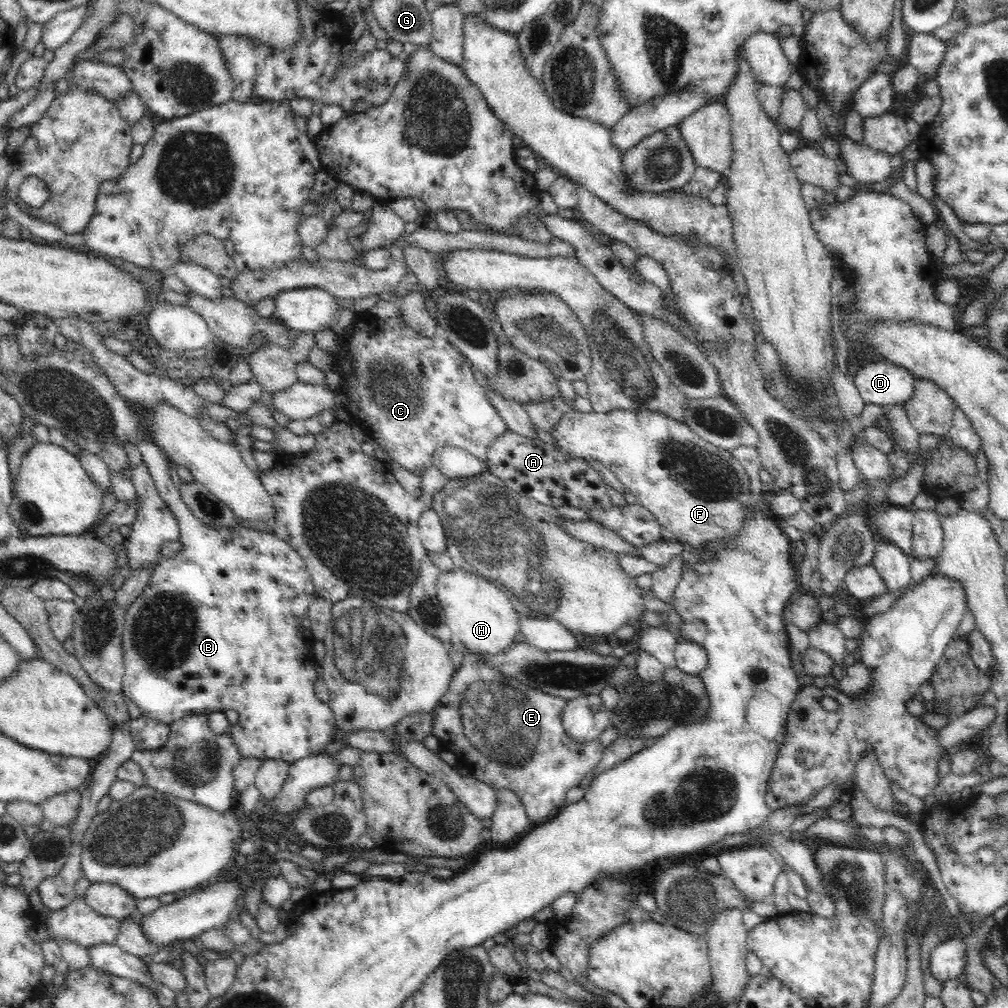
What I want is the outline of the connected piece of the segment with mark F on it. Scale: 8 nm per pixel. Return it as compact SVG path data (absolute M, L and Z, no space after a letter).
M616 409L607 413L580 413L572 410L566 411L566 414L562 415L560 422L550 430L550 433L555 438L556 444L562 449L566 450L572 456L580 459L596 459L605 465L624 485L624 487L630 491L635 497L638 504L643 508L650 510L650 513L656 518L656 521L661 527L670 530L674 534L675 540L681 545L689 544L694 548L706 546L708 542L718 542L718 540L724 540L724 538L730 538L730 536L736 536L740 530L742 530L742 524L744 524L744 512L750 508L751 481L747 475L747 472L740 465L740 462L734 458L731 451L724 450L710 442L706 442L703 438L700 438L686 423L677 421L676 419L666 416L664 413L658 411L651 411L648 409L642 409L639 411L630 411L628 409Z

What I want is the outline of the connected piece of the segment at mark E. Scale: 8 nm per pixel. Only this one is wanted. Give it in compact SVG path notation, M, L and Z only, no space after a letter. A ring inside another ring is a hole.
M466 651L462 664L455 669L452 680L439 705L434 708L431 734L440 741L440 750L448 750L462 756L469 774L486 783L494 790L512 789L526 809L530 824L543 823L554 816L565 804L566 792L579 786L581 780L600 762L604 749L599 740L578 743L566 735L562 724L562 713L567 700L546 694L515 678L505 677L497 668L489 666L481 655Z

